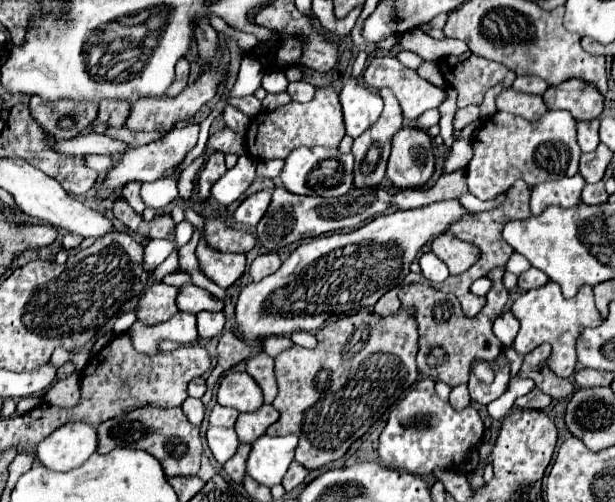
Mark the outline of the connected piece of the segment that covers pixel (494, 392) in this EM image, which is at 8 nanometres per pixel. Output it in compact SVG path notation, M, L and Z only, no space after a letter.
M506 367L506 371L502 371L502 373L498 373L492 383L482 383L478 377L470 375L470 381L468 381L470 397L478 405L488 405L490 401L498 399L506 391L508 381L510 381L510 367Z

